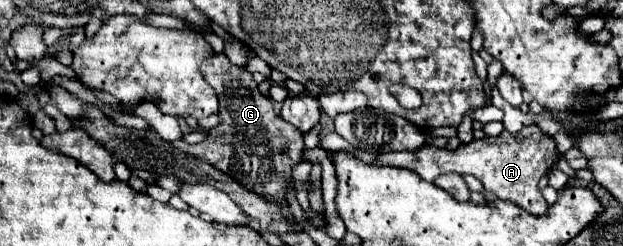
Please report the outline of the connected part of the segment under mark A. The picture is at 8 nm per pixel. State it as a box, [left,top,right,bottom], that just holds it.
[377,125,559,215]

